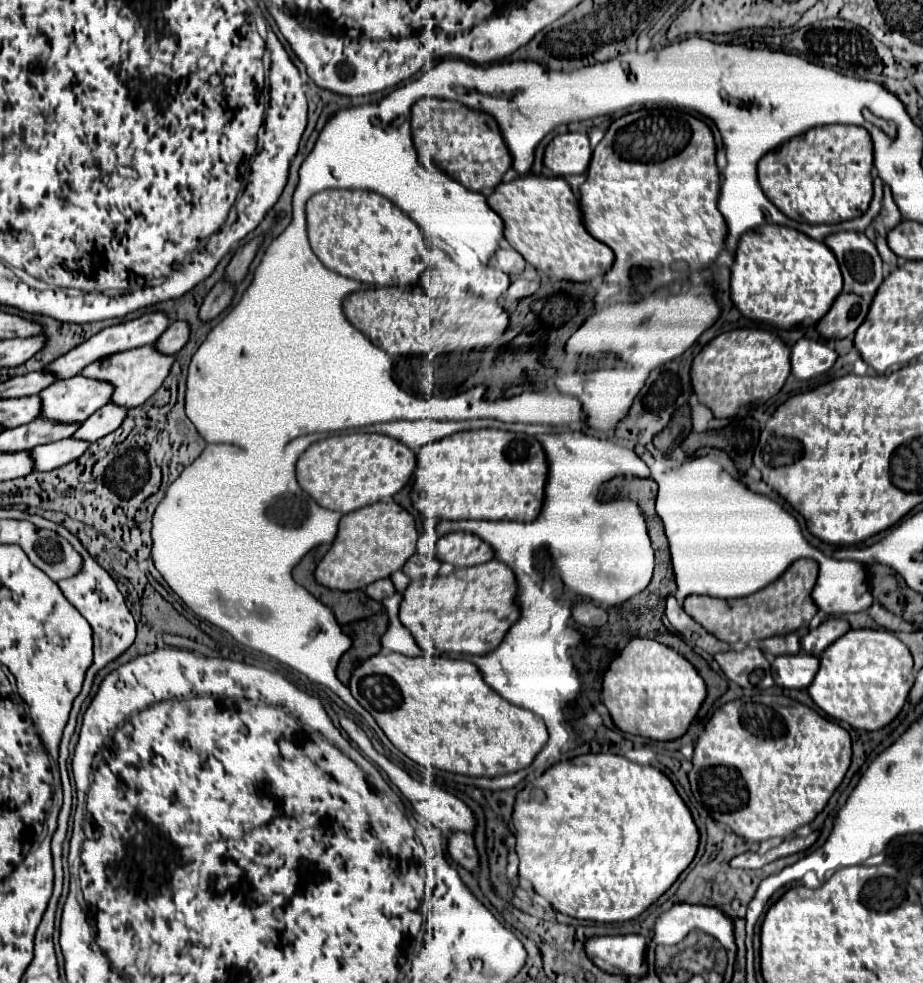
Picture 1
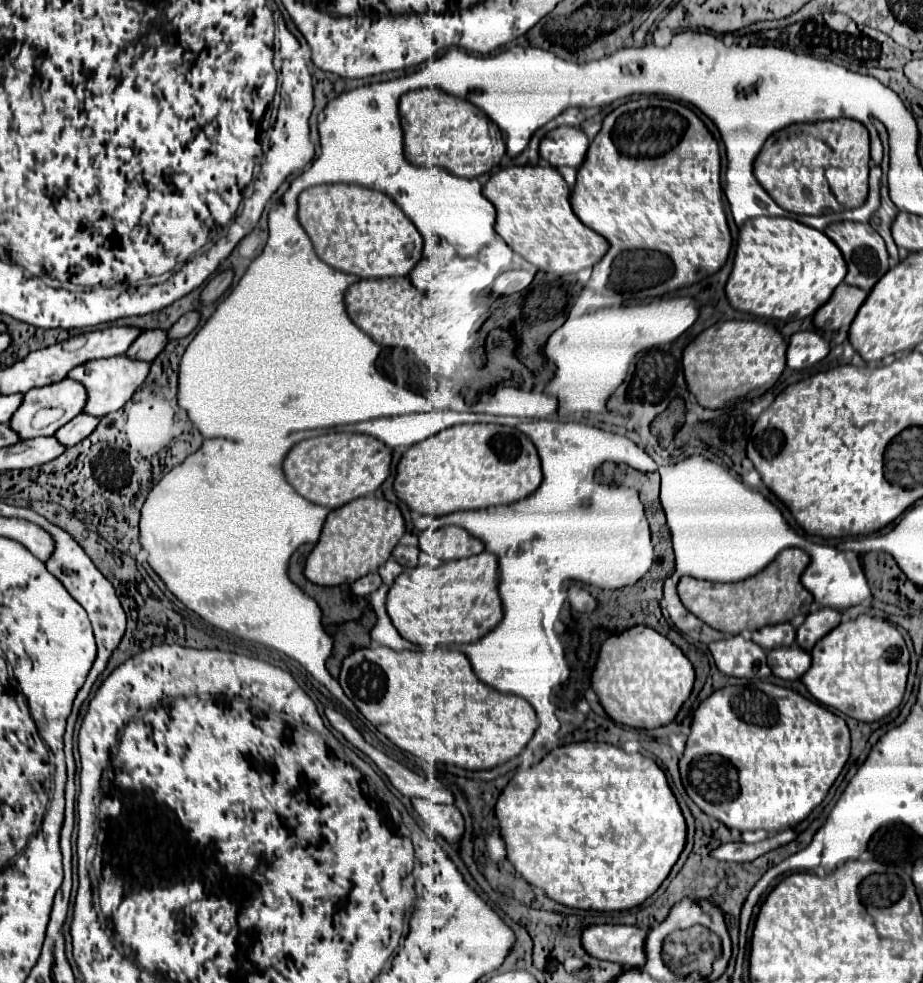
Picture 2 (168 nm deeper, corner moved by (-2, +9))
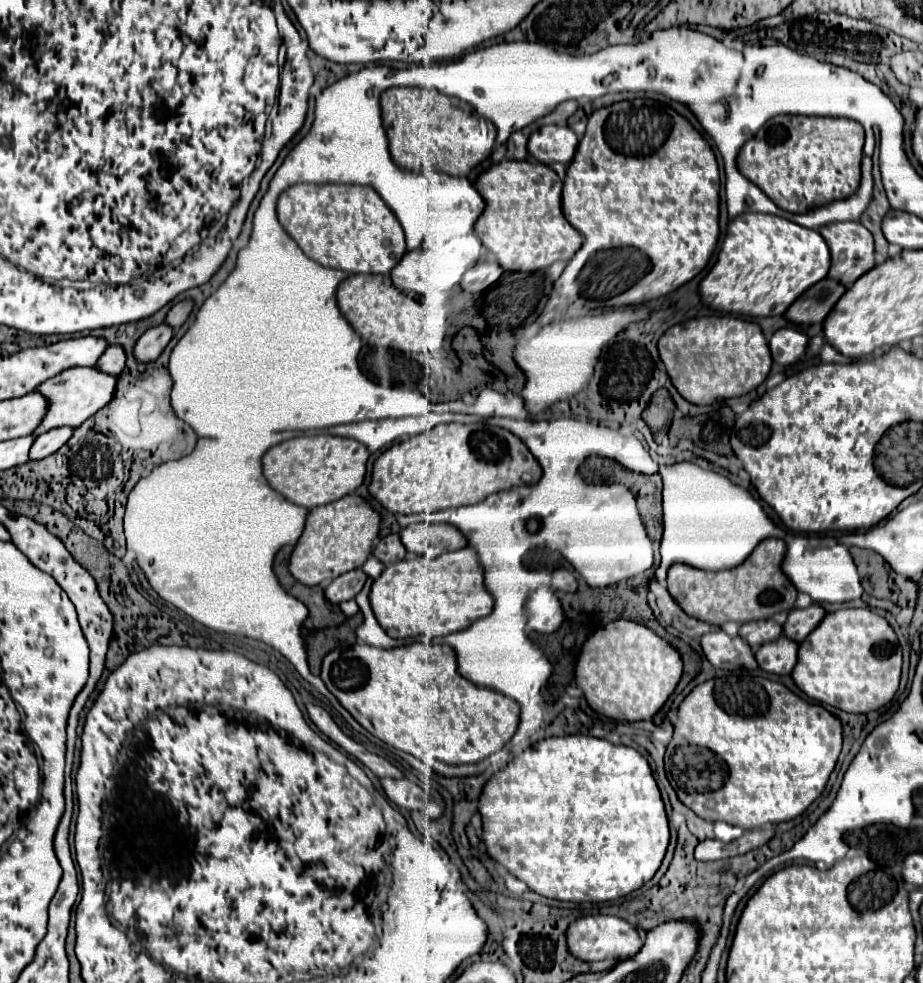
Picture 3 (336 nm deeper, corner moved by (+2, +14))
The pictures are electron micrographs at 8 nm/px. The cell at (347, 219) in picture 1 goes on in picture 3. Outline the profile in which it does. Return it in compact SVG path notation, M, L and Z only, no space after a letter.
M293 185L277 199L277 219L301 251L323 267L387 275L405 253L405 235L399 221L371 187Z

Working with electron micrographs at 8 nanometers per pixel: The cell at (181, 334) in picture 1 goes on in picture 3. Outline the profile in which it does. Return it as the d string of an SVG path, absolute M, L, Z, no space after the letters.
M111 345L103 351L99 361L95 363L95 369L107 375L119 375L125 365L125 351L119 345Z

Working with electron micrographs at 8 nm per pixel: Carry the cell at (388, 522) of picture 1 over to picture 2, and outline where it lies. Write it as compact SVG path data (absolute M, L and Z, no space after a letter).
M377 496L357 498L327 516L323 534L305 562L305 576L321 586L353 584L355 580L377 572L379 566L389 560L403 534L405 518L397 504Z

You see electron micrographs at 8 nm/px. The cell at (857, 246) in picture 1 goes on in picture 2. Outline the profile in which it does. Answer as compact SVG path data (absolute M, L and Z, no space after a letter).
M833 222L825 228L825 234L837 244L837 248L843 252L843 258L847 262L845 284L859 286L865 294L869 294L873 286L889 270L889 262L887 262L889 254L887 254L883 238L869 224L861 224L861 222Z

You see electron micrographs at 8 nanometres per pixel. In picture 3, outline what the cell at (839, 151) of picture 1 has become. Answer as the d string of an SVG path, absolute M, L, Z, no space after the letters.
M775 115L739 151L739 171L777 207L805 213L845 199L859 187L865 133L853 119Z

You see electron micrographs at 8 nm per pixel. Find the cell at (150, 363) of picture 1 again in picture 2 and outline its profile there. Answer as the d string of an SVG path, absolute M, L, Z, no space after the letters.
M119 354L119 356L91 360L83 366L77 366L75 370L71 370L69 378L77 378L79 382L83 382L83 386L87 386L87 410L85 412L95 414L95 416L105 416L109 412L123 408L133 398L137 388L149 376L149 370L151 370L151 362L133 360L127 354Z

